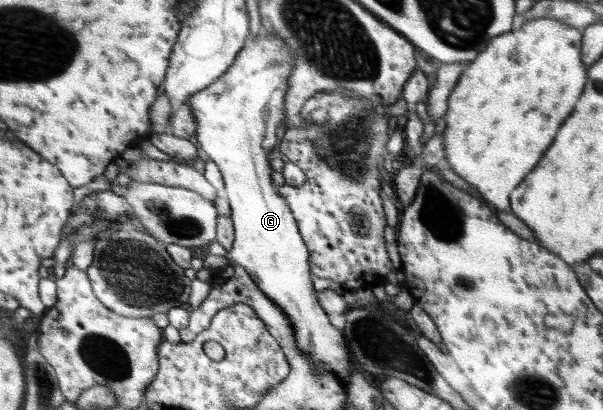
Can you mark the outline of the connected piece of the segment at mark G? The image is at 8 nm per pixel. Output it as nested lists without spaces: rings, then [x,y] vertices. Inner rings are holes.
[[[261,32],[254,40],[246,41],[244,48],[237,54],[236,60],[227,72],[213,85],[195,93],[186,104],[197,120],[196,138],[208,158],[218,165],[228,195],[234,240],[233,248],[225,257],[230,263],[235,262],[245,268],[257,286],[289,315],[296,329],[296,341],[300,349],[312,359],[313,366],[320,368],[320,371],[325,366],[343,383],[349,376],[350,364],[346,352],[348,346],[344,346],[342,334],[328,322],[324,314],[325,310],[322,310],[317,291],[313,287],[314,274],[309,262],[309,247],[302,238],[300,226],[291,207],[285,198],[282,198],[282,194],[272,188],[274,182],[270,178],[272,170],[268,159],[274,146],[281,144],[286,132],[284,102],[291,89],[290,77],[293,72],[292,62],[294,62],[288,48],[282,44],[286,44],[285,39],[278,34],[267,34],[267,32]]]

